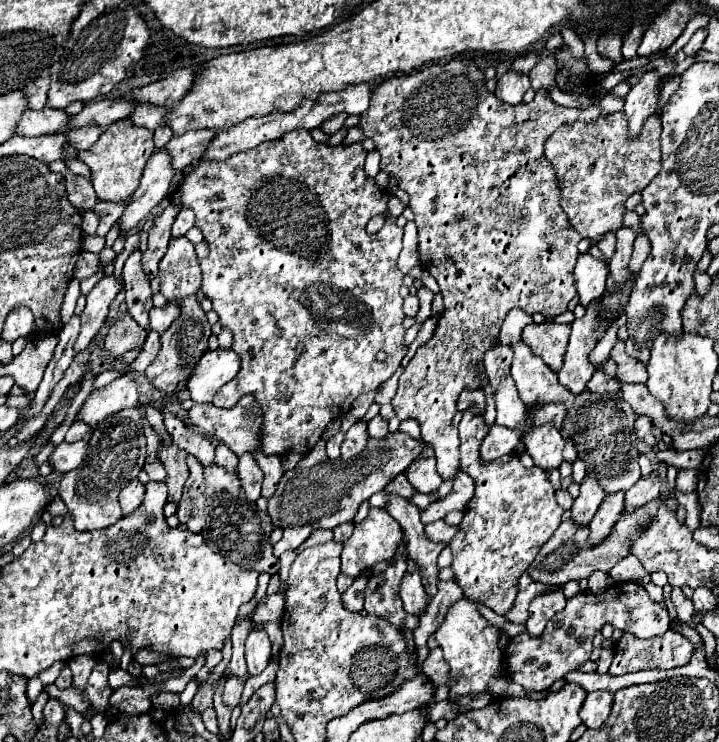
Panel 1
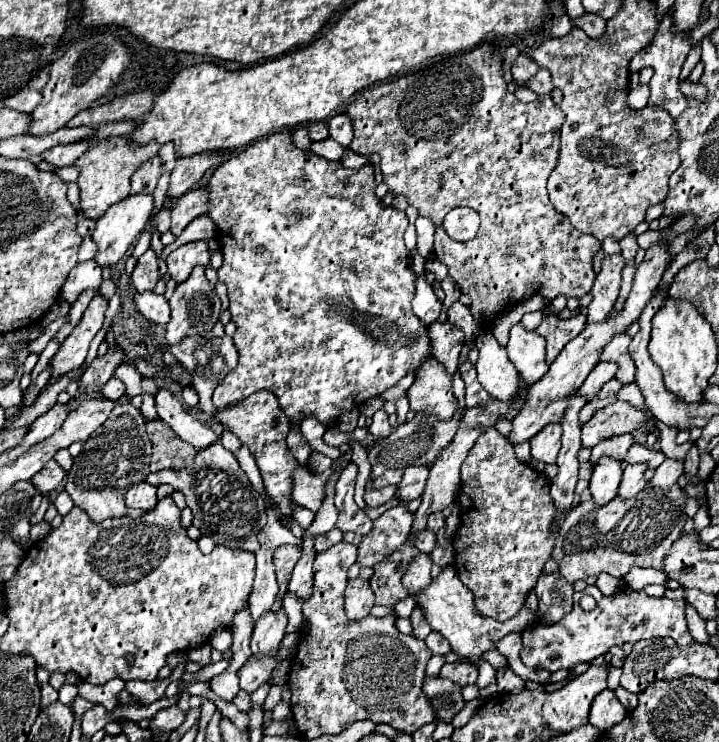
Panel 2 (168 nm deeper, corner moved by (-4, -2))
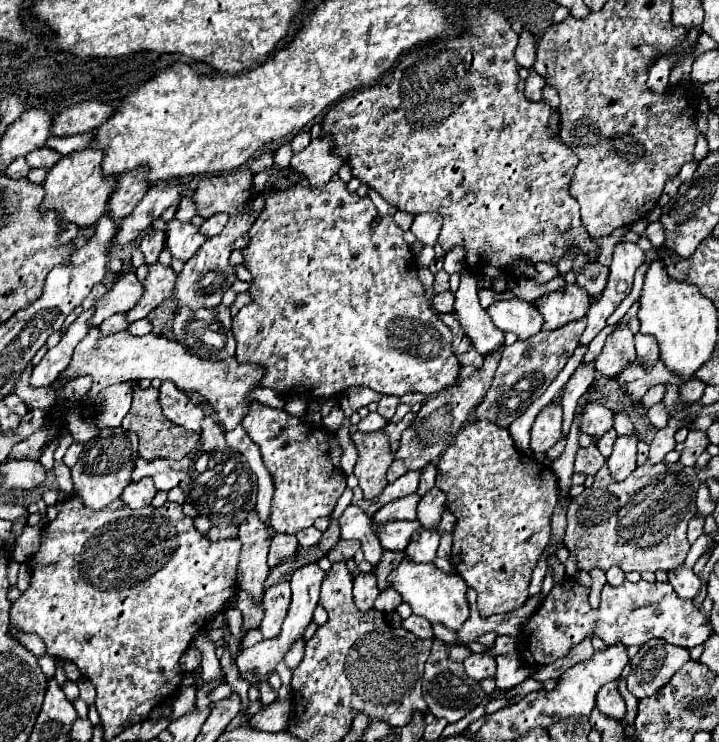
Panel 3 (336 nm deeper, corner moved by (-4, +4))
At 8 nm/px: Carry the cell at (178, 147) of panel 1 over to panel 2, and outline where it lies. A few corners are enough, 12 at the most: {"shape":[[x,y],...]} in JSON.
{"shape":[[159,156],[131,178],[131,194],[153,192],[165,164]]}

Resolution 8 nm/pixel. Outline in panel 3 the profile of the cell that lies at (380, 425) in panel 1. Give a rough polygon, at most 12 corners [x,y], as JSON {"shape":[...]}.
{"shape":[[383,396],[377,412],[391,420],[397,410],[399,398]]}

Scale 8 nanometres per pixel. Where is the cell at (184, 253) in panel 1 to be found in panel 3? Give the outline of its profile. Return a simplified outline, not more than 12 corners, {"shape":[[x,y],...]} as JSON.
{"shape":[[191,220],[167,224],[167,248],[187,262],[207,236]]}

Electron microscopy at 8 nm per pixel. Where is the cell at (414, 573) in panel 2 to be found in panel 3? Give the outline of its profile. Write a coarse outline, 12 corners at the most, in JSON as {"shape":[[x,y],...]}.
{"shape":[[421,526],[405,554],[415,562],[433,562],[439,534]]}

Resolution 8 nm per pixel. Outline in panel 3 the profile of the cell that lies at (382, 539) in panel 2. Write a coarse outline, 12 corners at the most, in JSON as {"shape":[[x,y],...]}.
{"shape":[[419,494],[385,504],[373,520],[415,520]]}

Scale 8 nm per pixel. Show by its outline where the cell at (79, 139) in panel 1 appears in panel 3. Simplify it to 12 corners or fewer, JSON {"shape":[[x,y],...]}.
{"shape":[[49,148],[25,156],[29,168],[51,168],[61,156]]}

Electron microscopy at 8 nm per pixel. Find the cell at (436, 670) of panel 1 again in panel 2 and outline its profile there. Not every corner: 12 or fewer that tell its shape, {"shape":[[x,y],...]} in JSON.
{"shape":[[447,662],[441,678],[455,684],[475,684],[477,668],[467,662]]}

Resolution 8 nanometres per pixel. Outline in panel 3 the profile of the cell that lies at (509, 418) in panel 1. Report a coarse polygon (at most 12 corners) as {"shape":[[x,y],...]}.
{"shape":[[461,272],[455,292],[459,326],[479,354],[503,332],[477,300],[477,280]]}

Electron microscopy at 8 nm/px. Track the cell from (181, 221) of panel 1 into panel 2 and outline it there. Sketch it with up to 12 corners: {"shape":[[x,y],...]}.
{"shape":[[201,214],[173,243],[164,247],[160,259],[183,244],[209,240],[215,234],[211,218]]}

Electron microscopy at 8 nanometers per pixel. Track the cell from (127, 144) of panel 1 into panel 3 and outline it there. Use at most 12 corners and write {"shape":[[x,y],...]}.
{"shape":[[103,152],[63,156],[45,176],[39,212],[91,228],[107,212],[115,180]]}

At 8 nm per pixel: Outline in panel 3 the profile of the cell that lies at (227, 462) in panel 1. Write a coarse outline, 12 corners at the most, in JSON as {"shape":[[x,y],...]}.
{"shape":[[91,326],[55,382],[171,380],[199,392],[229,432],[265,368],[203,360],[161,334]]}

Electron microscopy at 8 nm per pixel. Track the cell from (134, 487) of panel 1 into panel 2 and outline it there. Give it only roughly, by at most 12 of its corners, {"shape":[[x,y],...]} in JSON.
{"shape":[[135,484],[125,502],[129,508],[149,510],[157,504],[157,488]]}

